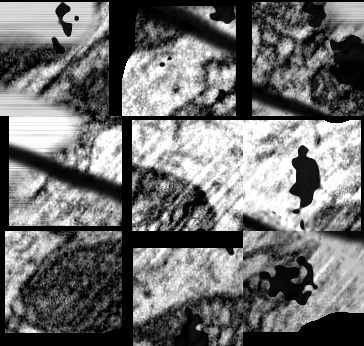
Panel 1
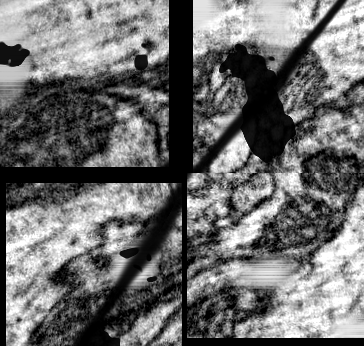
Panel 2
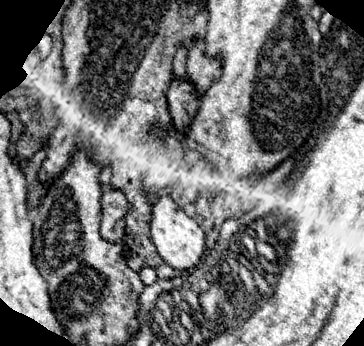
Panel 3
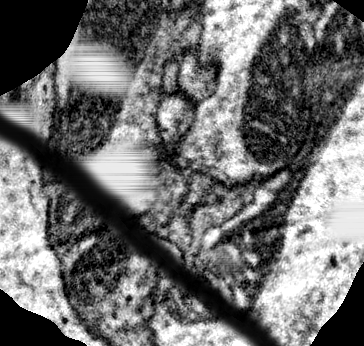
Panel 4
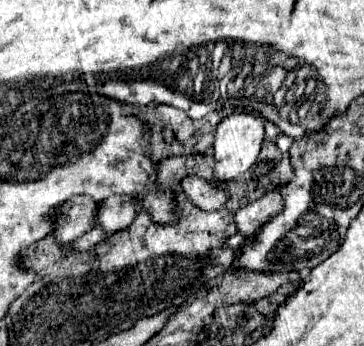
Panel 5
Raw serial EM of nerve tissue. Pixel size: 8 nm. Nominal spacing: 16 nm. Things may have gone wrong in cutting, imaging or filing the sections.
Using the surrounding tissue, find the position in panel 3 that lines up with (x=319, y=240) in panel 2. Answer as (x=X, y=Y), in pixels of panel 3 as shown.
(x=36, y=239)

